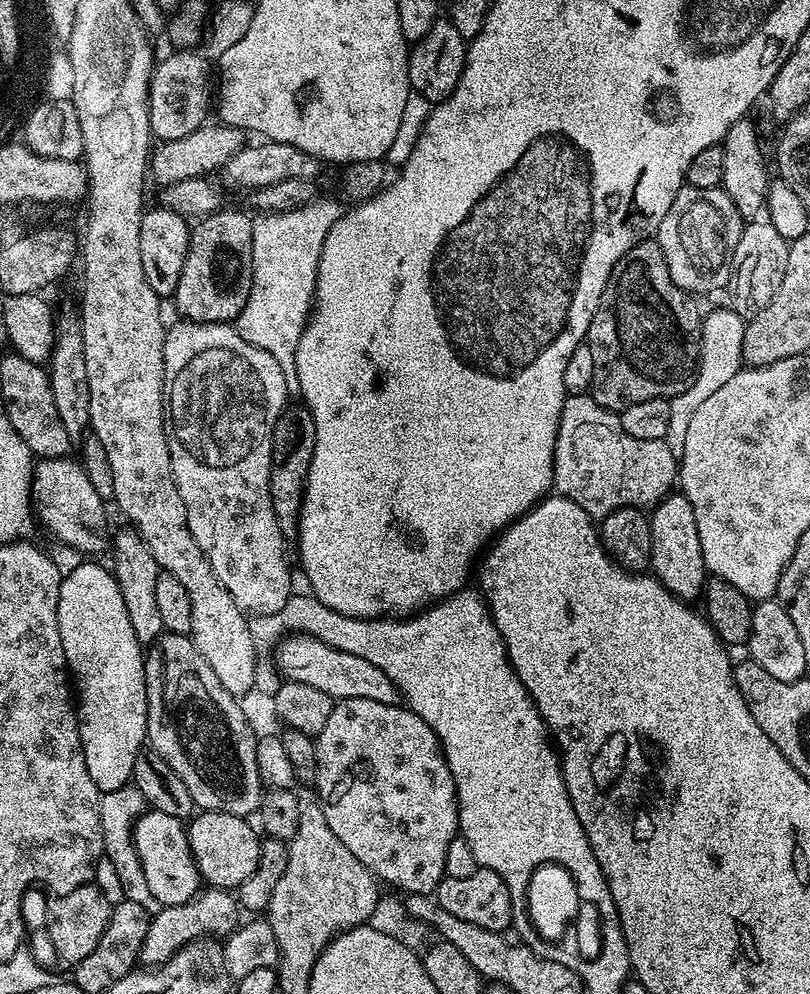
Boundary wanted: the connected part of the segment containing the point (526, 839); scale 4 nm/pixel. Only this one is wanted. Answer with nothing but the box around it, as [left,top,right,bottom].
[251,590,620,960]

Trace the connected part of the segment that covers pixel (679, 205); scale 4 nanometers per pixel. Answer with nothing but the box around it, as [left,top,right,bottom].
[656,187,745,296]

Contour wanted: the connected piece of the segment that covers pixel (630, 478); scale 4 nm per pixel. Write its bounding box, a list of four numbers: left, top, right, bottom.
[552,394,678,518]

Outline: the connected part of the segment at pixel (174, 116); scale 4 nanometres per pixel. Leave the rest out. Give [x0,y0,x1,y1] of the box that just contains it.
[148,50,214,142]

